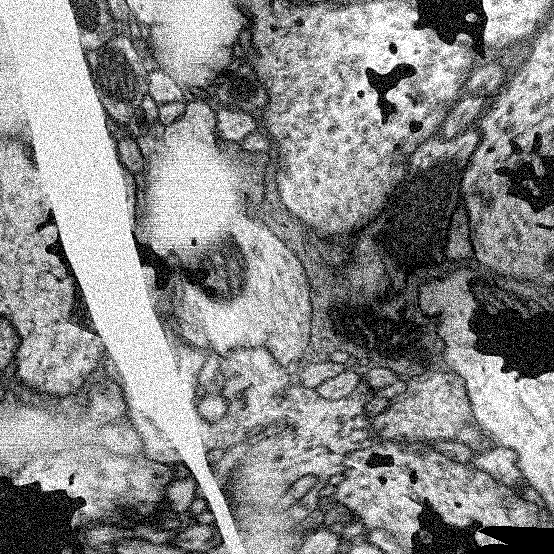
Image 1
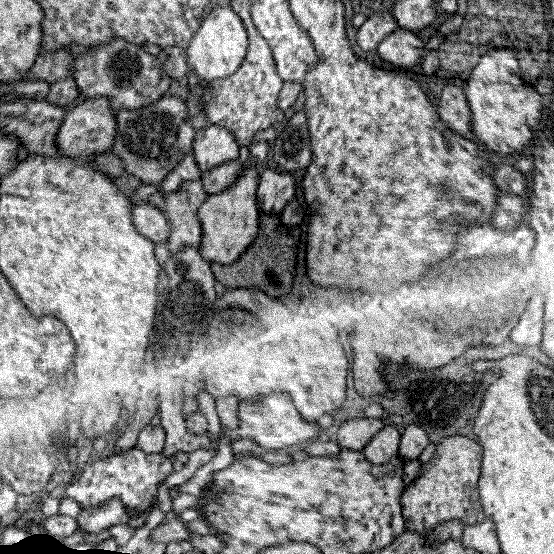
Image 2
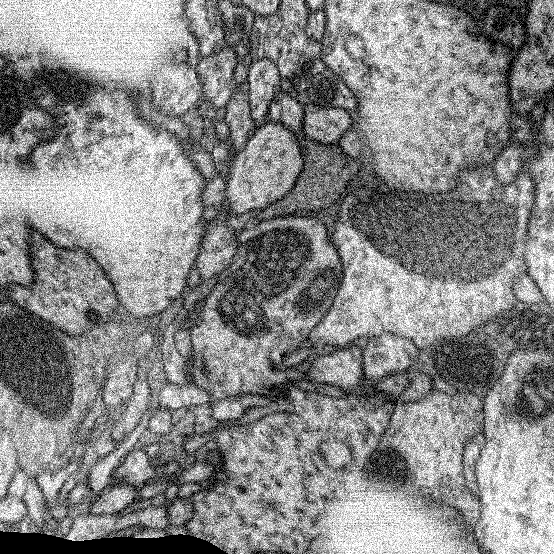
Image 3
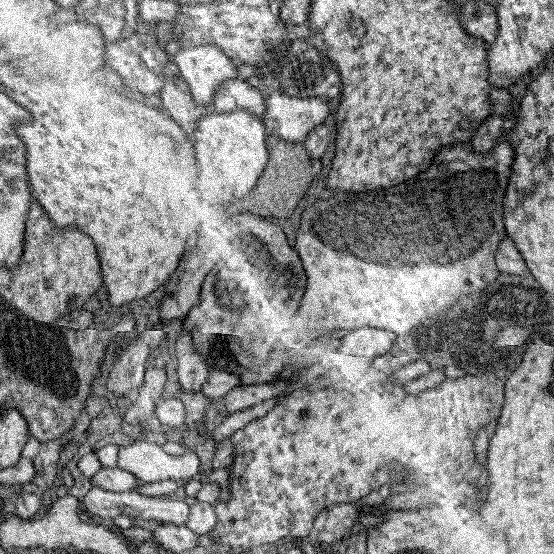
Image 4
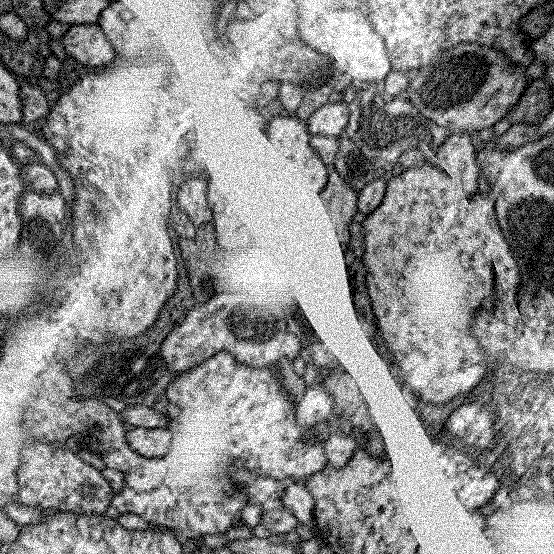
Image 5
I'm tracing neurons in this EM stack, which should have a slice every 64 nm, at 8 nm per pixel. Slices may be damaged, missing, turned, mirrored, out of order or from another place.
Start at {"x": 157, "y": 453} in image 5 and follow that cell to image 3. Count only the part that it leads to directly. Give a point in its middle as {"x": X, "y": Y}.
{"x": 387, "y": 354}

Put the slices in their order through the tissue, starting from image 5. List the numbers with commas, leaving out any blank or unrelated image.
5, 1, 2, 4, 3

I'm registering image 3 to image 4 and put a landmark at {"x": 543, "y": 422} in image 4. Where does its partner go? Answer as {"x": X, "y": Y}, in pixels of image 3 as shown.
{"x": 522, "y": 443}

